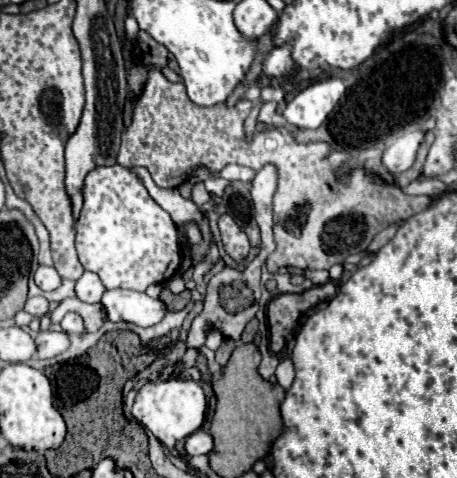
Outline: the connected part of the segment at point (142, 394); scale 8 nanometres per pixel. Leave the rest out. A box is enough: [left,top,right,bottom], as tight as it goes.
[132,376,206,448]

